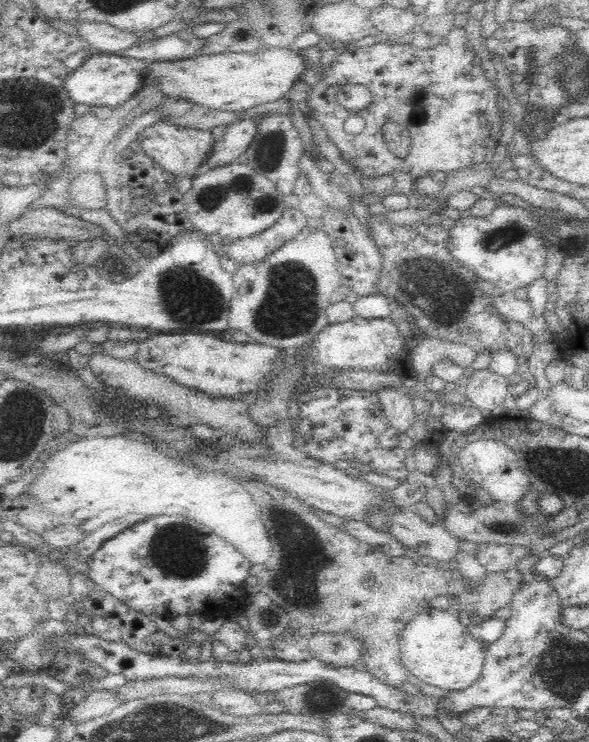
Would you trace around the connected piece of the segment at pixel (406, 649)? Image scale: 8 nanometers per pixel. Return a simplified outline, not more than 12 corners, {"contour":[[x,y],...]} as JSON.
{"contour":[[417,614],[399,637],[413,683],[436,694],[480,676],[485,644],[456,616]]}

